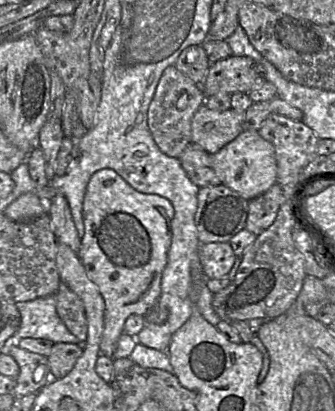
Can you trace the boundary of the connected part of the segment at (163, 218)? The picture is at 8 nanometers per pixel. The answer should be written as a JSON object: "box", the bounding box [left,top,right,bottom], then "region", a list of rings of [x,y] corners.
{"box":[77,169,174,358],"region":[[[102,169],[91,176],[83,201],[84,234],[77,254],[105,303],[101,355],[113,358],[127,318],[145,316],[157,304],[174,213],[167,198],[135,190],[113,169]]]}

